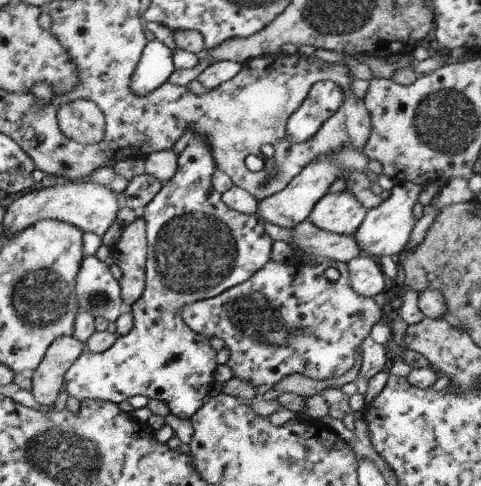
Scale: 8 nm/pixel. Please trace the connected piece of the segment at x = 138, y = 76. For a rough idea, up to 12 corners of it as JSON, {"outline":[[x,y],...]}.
{"outline":[[148,41],[136,60],[129,89],[139,97],[168,80],[171,50]]}

